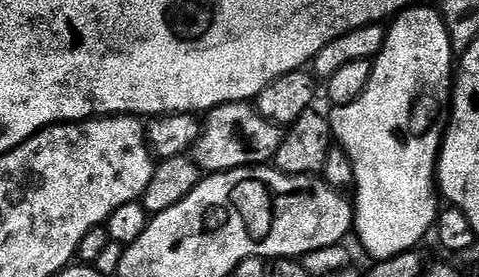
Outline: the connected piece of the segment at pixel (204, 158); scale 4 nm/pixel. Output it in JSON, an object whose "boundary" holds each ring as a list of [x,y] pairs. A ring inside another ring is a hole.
{"boundary":[[[234,101],[206,114],[193,146],[193,159],[204,174],[227,173],[230,169],[263,167],[274,162],[284,130],[265,119],[254,104]],[[207,117],[207,121],[206,121]]]}

